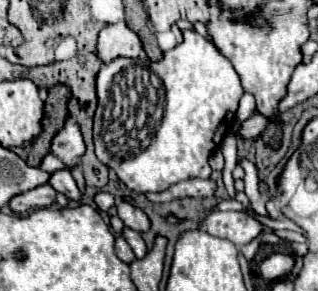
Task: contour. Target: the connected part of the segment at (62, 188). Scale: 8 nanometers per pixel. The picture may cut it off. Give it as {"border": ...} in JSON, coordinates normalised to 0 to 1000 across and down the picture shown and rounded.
{"border":[[[214,581],[176,588],[176,595],[164,601],[164,615],[157,615],[157,636],[164,636],[182,663],[201,663],[220,691],[252,691],[252,677],[258,677],[258,663],[252,663],[252,649],[245,649],[245,636],[239,636],[239,622],[226,615],[226,601],[220,601]]]}

